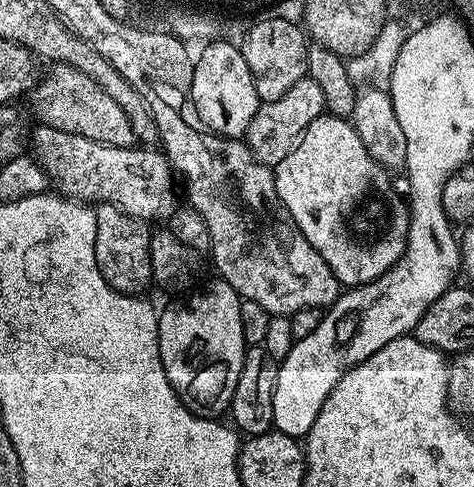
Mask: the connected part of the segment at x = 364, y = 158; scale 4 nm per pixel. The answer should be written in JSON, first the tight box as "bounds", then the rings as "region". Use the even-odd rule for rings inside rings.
{"bounds":[273,113,410,288],"region":[[[324,113],[304,129],[304,137],[273,168],[276,193],[292,213],[300,233],[328,261],[328,269],[347,288],[373,284],[406,252],[410,208],[390,188],[385,166],[364,149],[364,141],[345,118]]]}

